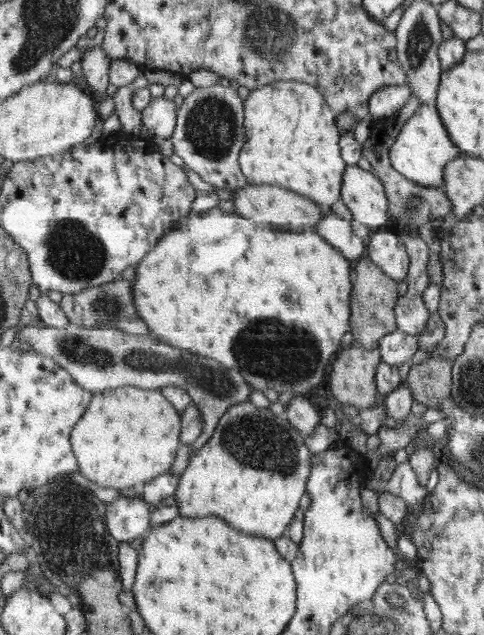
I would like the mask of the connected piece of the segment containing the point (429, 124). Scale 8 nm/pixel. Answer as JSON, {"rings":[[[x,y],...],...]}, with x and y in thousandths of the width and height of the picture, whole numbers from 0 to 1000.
{"rings":[[[901,165],[868,167],[853,178],[826,213],[816,230],[808,233],[808,257],[841,282],[876,296],[911,296],[919,293],[924,258],[942,250],[955,238],[934,222],[924,200]]]}

